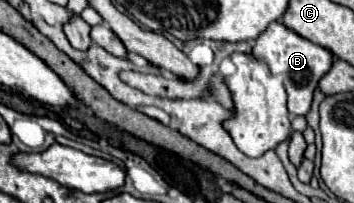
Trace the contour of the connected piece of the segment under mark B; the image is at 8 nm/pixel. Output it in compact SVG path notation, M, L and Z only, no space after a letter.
M271 22L269 24L269 28L255 40L253 56L265 60L269 70L281 78L281 82L287 90L287 96L289 96L289 100L287 100L289 112L301 114L301 116L305 116L311 110L313 92L317 90L319 80L329 72L329 68L335 62L335 56L331 50L305 40L303 36L289 30L283 22Z

